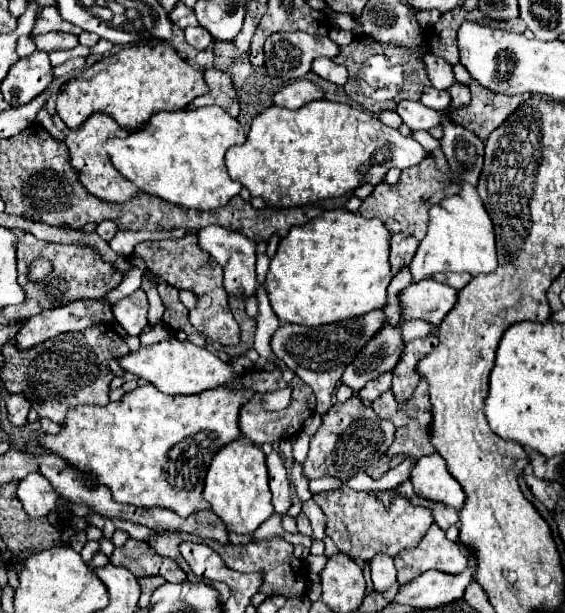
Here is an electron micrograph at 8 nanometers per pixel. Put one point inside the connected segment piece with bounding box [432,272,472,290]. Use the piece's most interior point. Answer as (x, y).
(457, 281)

